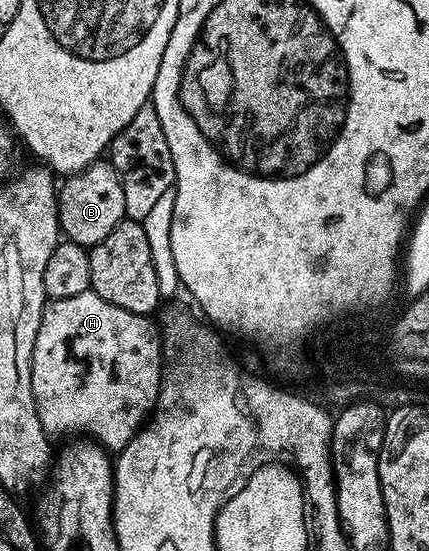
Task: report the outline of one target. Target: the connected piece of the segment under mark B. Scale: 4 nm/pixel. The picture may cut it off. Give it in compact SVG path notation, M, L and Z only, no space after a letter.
M110 162L90 163L84 171L77 171L58 188L59 226L70 242L88 249L100 243L125 218L125 193L122 181Z

